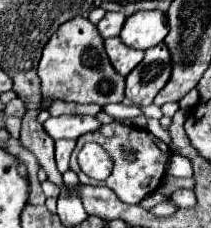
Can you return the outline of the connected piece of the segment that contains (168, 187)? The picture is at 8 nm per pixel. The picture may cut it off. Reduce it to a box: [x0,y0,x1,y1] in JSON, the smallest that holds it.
[161,176,195,198]

